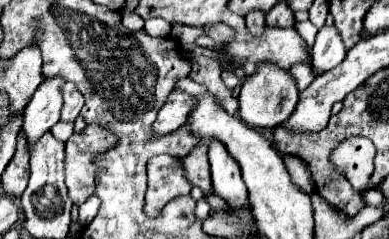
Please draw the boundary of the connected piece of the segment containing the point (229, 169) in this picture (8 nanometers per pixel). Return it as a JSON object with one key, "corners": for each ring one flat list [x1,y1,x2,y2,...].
{"corners":[[210,141,208,157,210,157,210,167,212,167,214,193,220,195,232,207,244,205,248,199,246,185,240,177,238,163,234,163,234,157,226,153,226,147,220,141]]}

